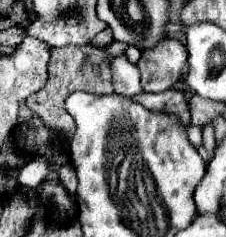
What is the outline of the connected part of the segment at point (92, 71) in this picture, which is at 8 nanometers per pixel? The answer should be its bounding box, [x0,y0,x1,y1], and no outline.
[26,41,130,129]

